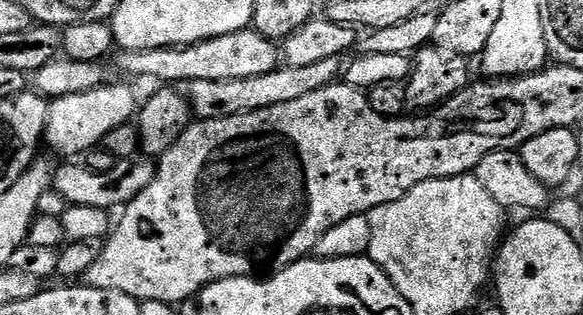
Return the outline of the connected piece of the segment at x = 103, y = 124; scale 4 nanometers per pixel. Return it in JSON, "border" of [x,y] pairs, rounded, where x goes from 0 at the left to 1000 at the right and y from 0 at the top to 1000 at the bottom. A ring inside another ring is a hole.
{"border":[[[182,267],[156,292],[129,292],[84,327],[75,448],[98,489],[144,495],[178,454],[184,419],[204,406],[204,394],[228,387],[238,349],[238,311],[221,273]]]}

